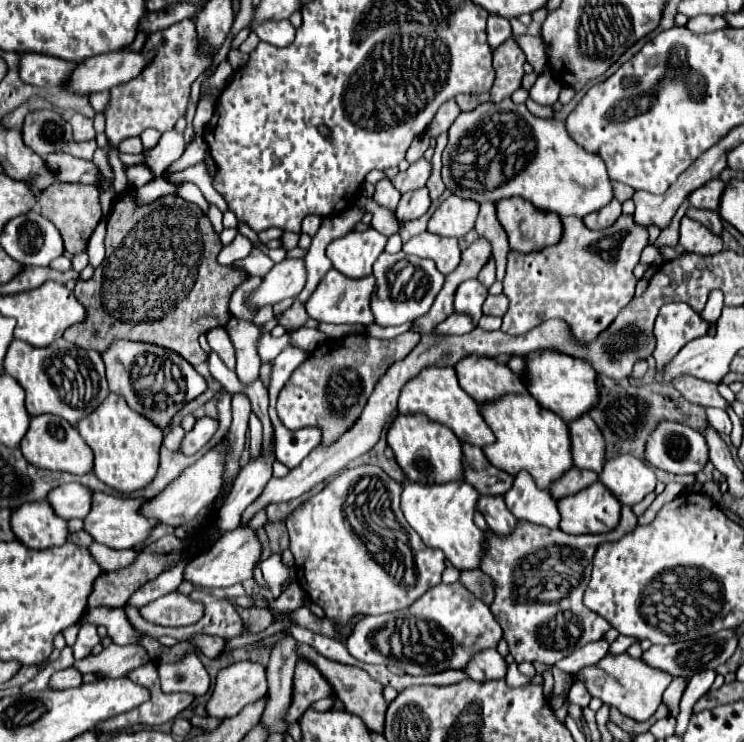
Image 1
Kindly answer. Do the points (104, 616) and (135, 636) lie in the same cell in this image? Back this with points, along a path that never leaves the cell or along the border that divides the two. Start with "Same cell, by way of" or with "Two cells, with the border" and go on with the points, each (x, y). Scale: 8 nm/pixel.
Same cell, by way of (122, 621)

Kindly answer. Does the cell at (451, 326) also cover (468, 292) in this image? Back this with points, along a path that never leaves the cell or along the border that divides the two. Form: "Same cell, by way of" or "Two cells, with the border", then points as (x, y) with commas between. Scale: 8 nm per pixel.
Two cells, with the border (455, 310), (460, 312), (467, 312), (469, 313), (469, 315), (472, 315), (472, 318), (474, 319), (474, 322), (477, 325)

